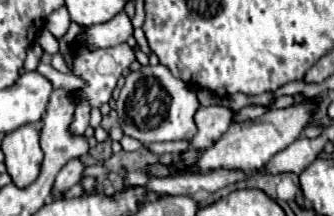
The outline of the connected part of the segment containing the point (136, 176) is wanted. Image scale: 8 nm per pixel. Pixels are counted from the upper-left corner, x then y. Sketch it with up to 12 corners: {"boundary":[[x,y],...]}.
{"boundary":[[140,170],[125,172],[126,185],[145,185],[149,176]]}

